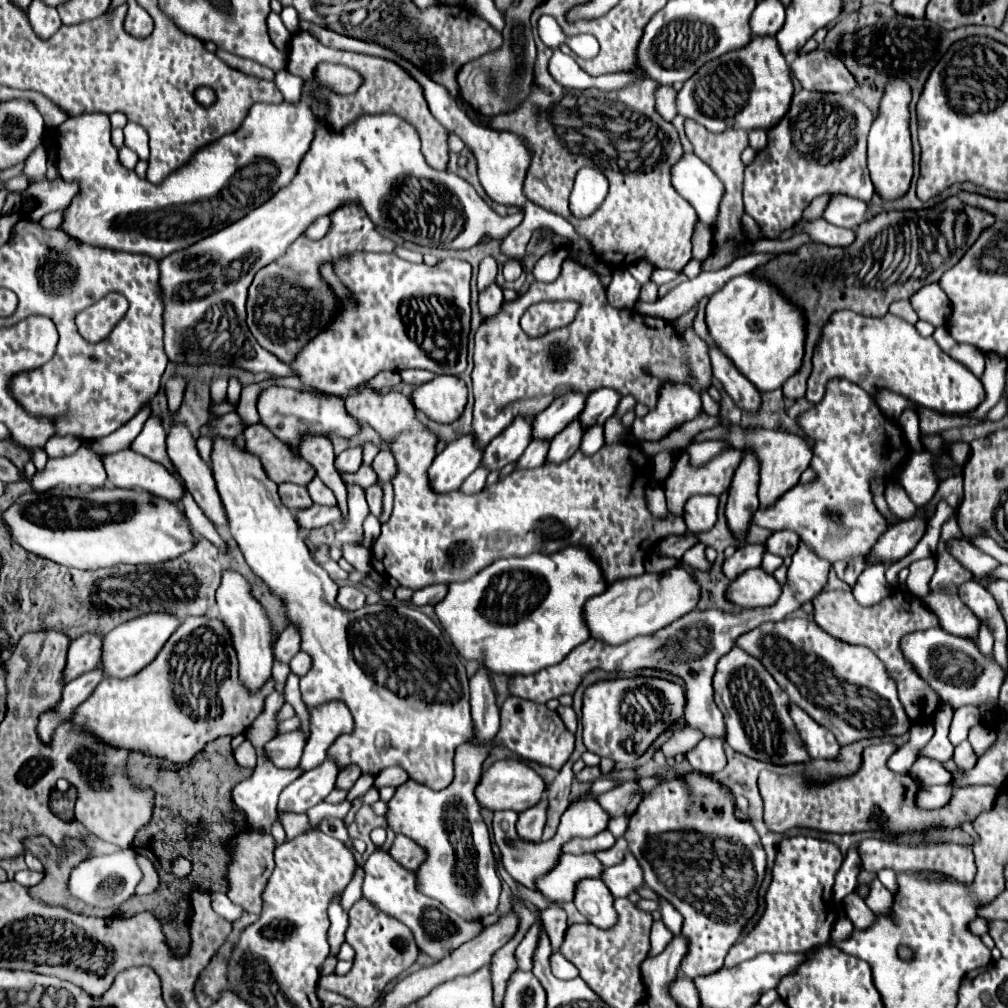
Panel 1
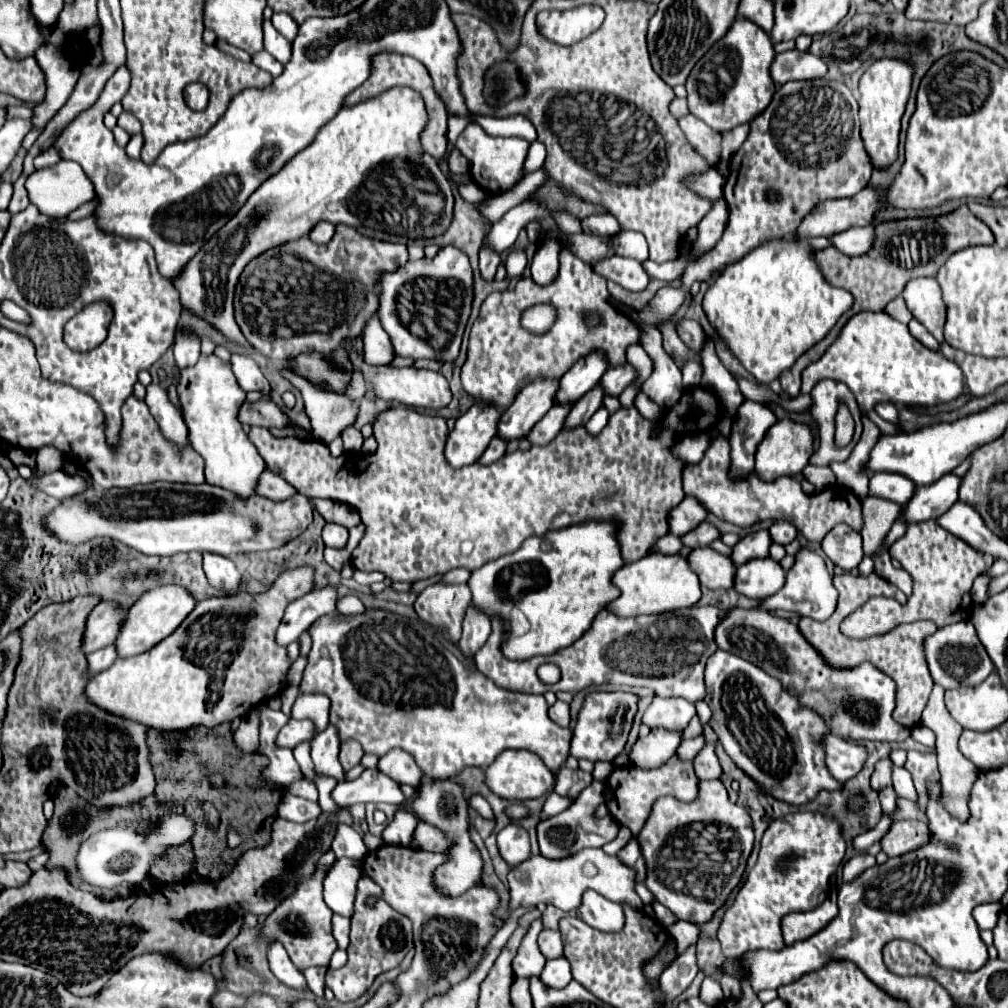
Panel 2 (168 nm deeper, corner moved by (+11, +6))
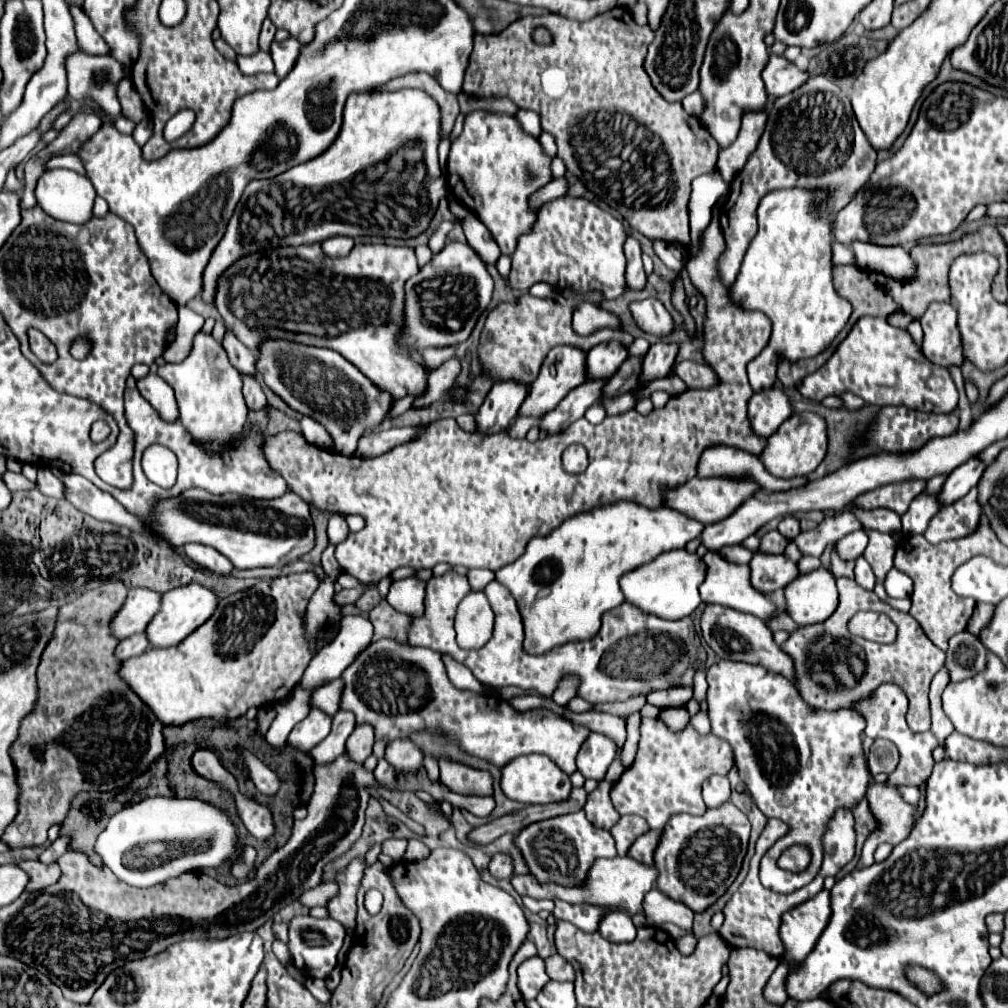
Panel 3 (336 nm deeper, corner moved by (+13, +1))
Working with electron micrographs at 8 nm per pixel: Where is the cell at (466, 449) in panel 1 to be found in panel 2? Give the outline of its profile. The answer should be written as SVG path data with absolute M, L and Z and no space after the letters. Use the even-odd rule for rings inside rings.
M473 404L461 418L457 418L455 428L449 432L445 442L445 460L453 468L463 468L473 464L491 438L497 434L499 410L495 406Z

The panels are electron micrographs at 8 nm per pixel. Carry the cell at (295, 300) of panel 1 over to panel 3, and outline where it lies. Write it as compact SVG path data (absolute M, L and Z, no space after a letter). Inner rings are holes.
M364 236L355 239L353 251L347 257L327 257L319 243L299 247L273 247L249 253L237 259L219 277L215 289L215 309L221 313L227 329L253 351L267 337L285 337L289 341L327 347L341 353L379 389L385 389L393 399L405 395L421 395L427 387L425 371L409 357L409 347L401 347L399 331L403 331L405 283L419 273L415 249L404 246L401 239Z

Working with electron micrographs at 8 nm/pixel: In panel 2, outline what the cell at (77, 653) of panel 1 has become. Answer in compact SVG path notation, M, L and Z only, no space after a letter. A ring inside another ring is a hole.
M99 602L91 612L89 618L85 622L85 640L81 640L81 652L83 654L91 654L93 650L99 650L101 646L109 646L113 644L119 626L123 622L123 608L117 608L115 602Z

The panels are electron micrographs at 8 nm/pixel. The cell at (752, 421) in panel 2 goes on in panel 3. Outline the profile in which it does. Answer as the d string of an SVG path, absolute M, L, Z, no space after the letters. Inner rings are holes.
M779 387L755 393L749 401L749 419L759 437L773 435L783 421L793 415L787 393Z

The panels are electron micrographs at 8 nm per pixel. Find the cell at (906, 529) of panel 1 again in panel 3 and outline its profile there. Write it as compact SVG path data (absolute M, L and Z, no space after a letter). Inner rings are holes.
M975 455L975 459L969 459L967 463L963 463L963 467L951 471L951 475L947 477L947 483L941 489L939 501L943 505L949 505L949 503L961 499L963 495L967 495L969 489L973 489L979 483L985 467L987 465L979 459L979 455Z

